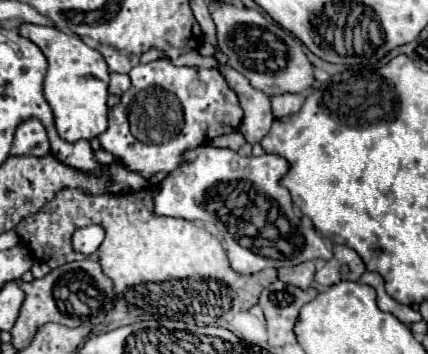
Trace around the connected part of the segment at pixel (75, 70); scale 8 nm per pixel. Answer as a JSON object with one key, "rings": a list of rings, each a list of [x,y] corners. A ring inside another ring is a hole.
{"rings":[[[21,23],[19,25],[19,35],[33,41],[43,55],[47,57],[49,69],[45,75],[45,99],[49,103],[49,107],[53,109],[53,117],[55,117],[55,127],[61,139],[65,141],[77,141],[79,137],[83,139],[93,139],[99,133],[103,133],[107,129],[107,85],[109,85],[109,69],[107,63],[103,59],[103,55],[97,49],[87,47],[81,37],[73,35],[73,33],[63,33],[55,27],[43,27],[43,25],[31,25],[31,23]]]}

